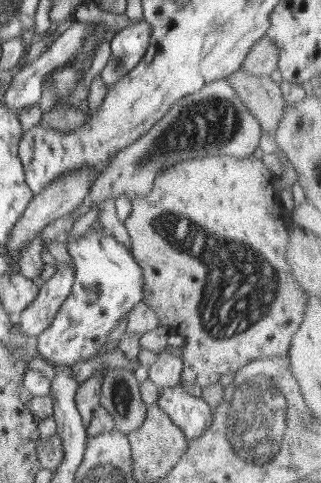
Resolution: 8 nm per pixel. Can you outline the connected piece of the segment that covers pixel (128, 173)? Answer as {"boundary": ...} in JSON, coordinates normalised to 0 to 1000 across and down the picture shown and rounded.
{"boundary":[[[707,164],[642,172],[617,190],[548,209],[461,273],[368,313],[343,344],[293,375],[283,400],[224,441],[243,453],[290,422],[312,427],[336,408],[361,414],[374,404],[399,404],[411,412],[424,404],[449,404],[477,387],[480,371],[505,350],[579,329],[679,321],[751,329],[785,321],[807,304],[816,263]]]}

